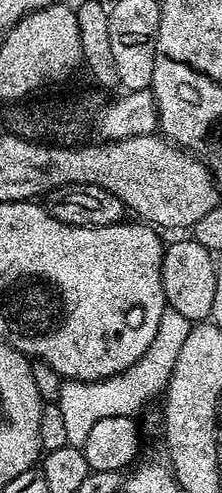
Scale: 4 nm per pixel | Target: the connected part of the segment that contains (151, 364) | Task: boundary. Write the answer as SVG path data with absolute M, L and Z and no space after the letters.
M166 309L159 321L159 329L155 329L155 341L151 341L147 353L143 353L143 357L139 357L135 365L123 369L123 373L106 379L95 381L71 379L62 382L56 405L63 413L69 446L84 448L87 433L91 433L91 428L98 421L103 421L103 417L136 416L137 411L143 410L156 395L158 398L169 383L171 369L175 367L175 360L179 357L179 349L183 349L183 341L187 341L193 326L187 317Z

